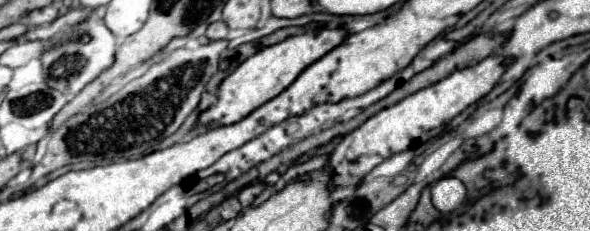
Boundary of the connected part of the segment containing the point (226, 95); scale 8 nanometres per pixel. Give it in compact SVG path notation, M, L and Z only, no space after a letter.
M320 29L314 33L304 33L298 37L288 37L282 43L270 45L248 57L244 63L240 63L218 87L218 99L214 105L210 105L206 111L198 115L198 125L232 125L246 115L250 115L254 109L282 93L308 65L324 57L328 51L338 47L348 33L344 29Z

